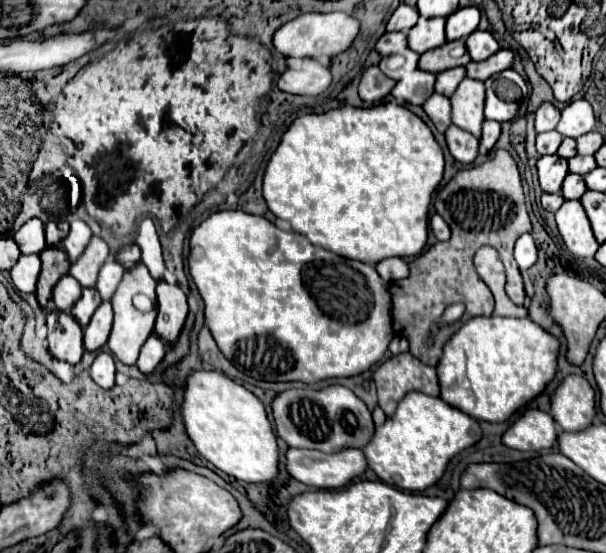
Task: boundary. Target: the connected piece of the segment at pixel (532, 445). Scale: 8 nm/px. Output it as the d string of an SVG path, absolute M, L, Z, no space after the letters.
M528 409L504 433L504 445L520 451L542 451L558 445L558 425L546 411Z

